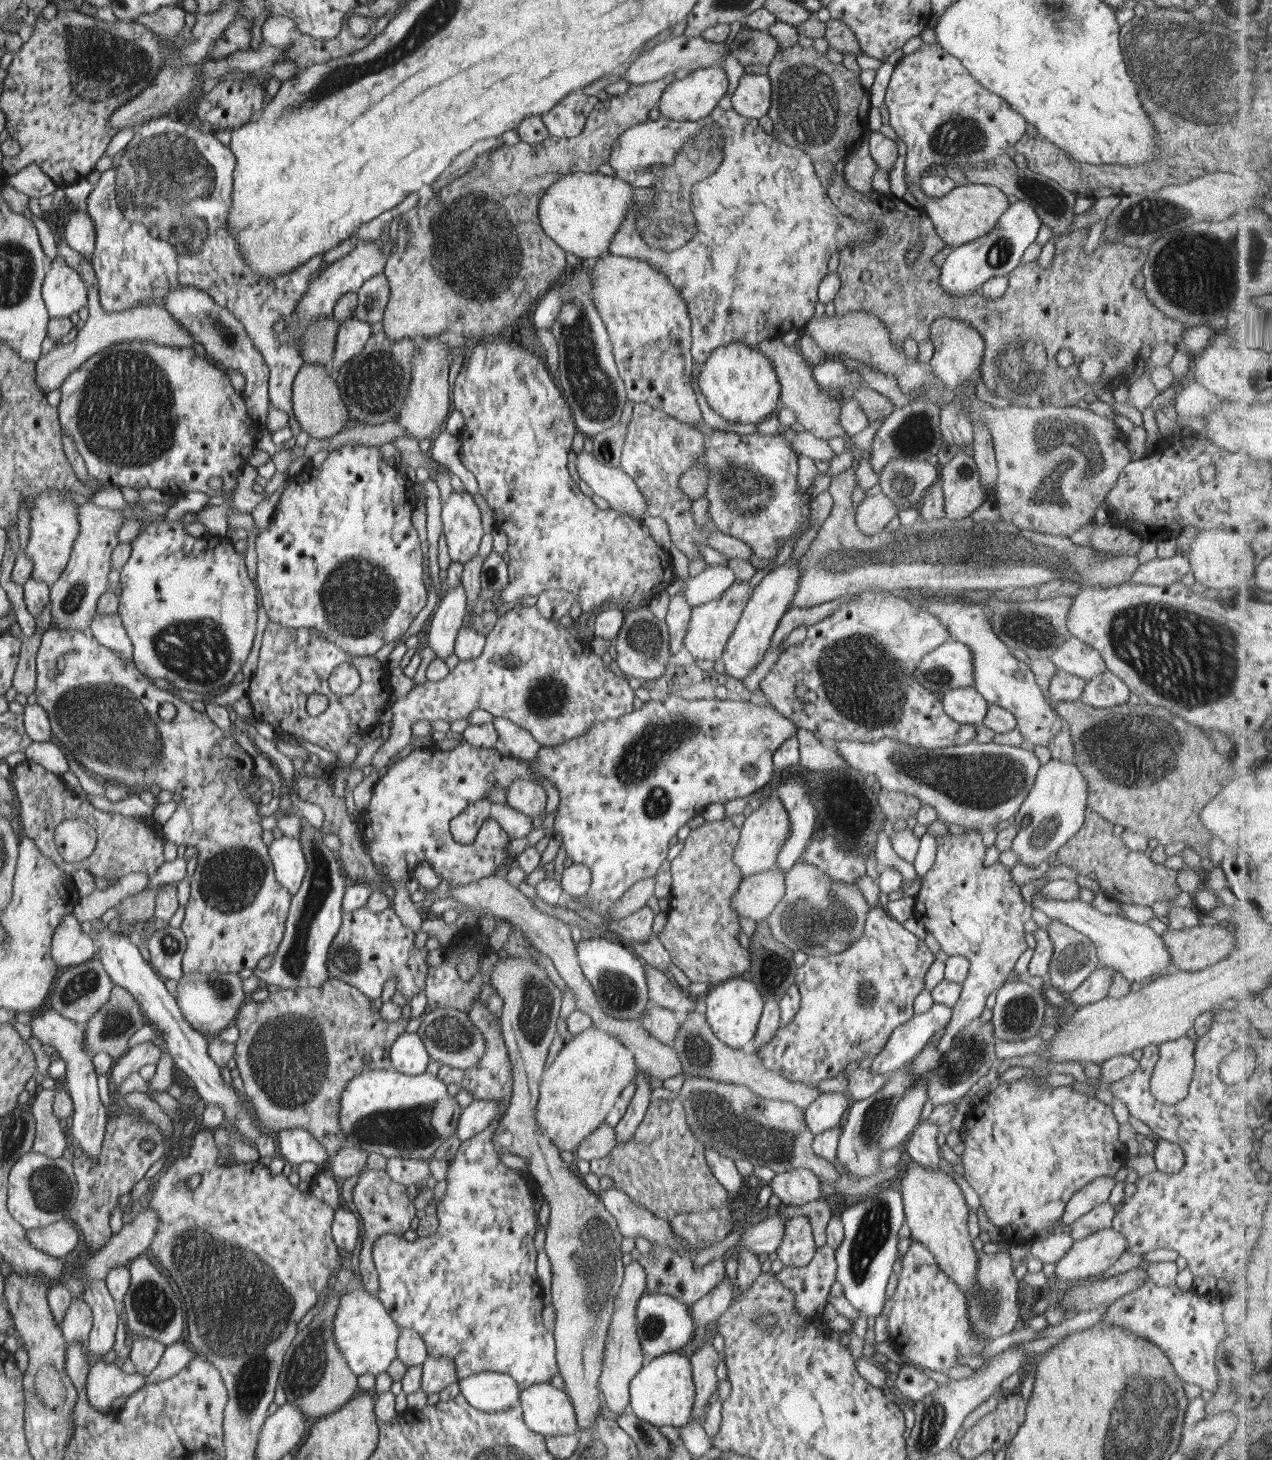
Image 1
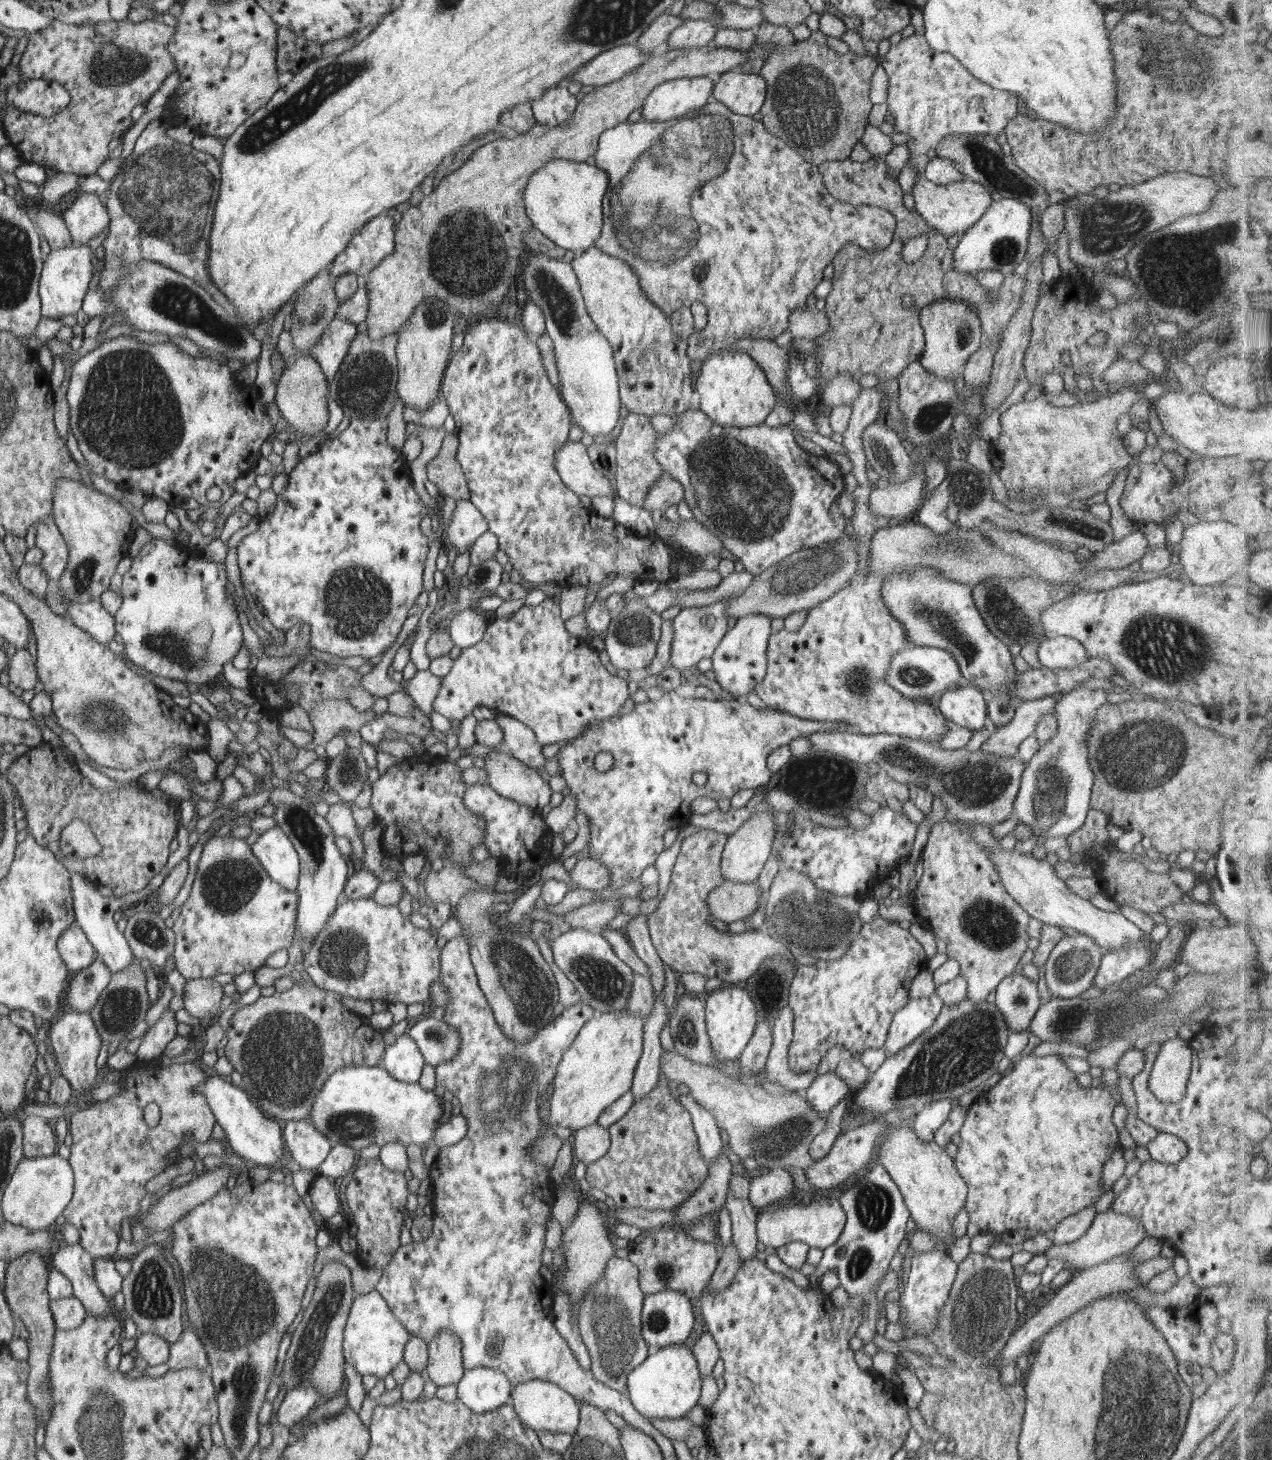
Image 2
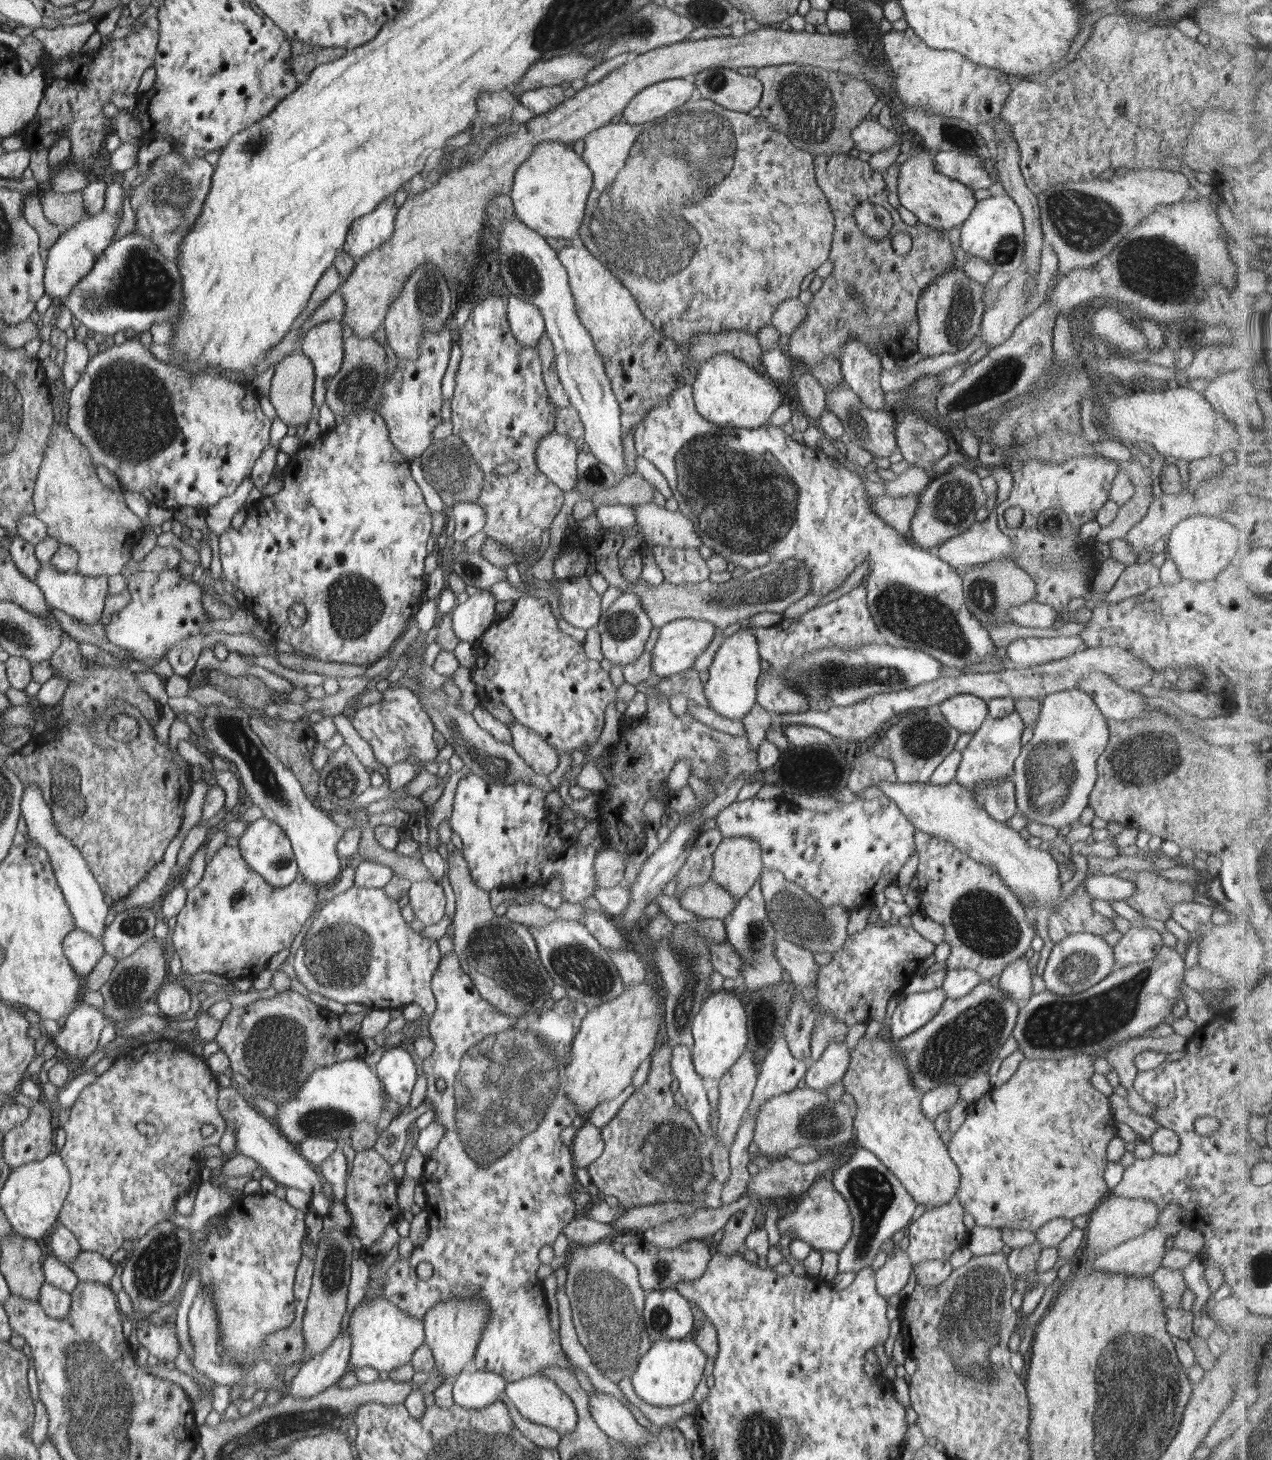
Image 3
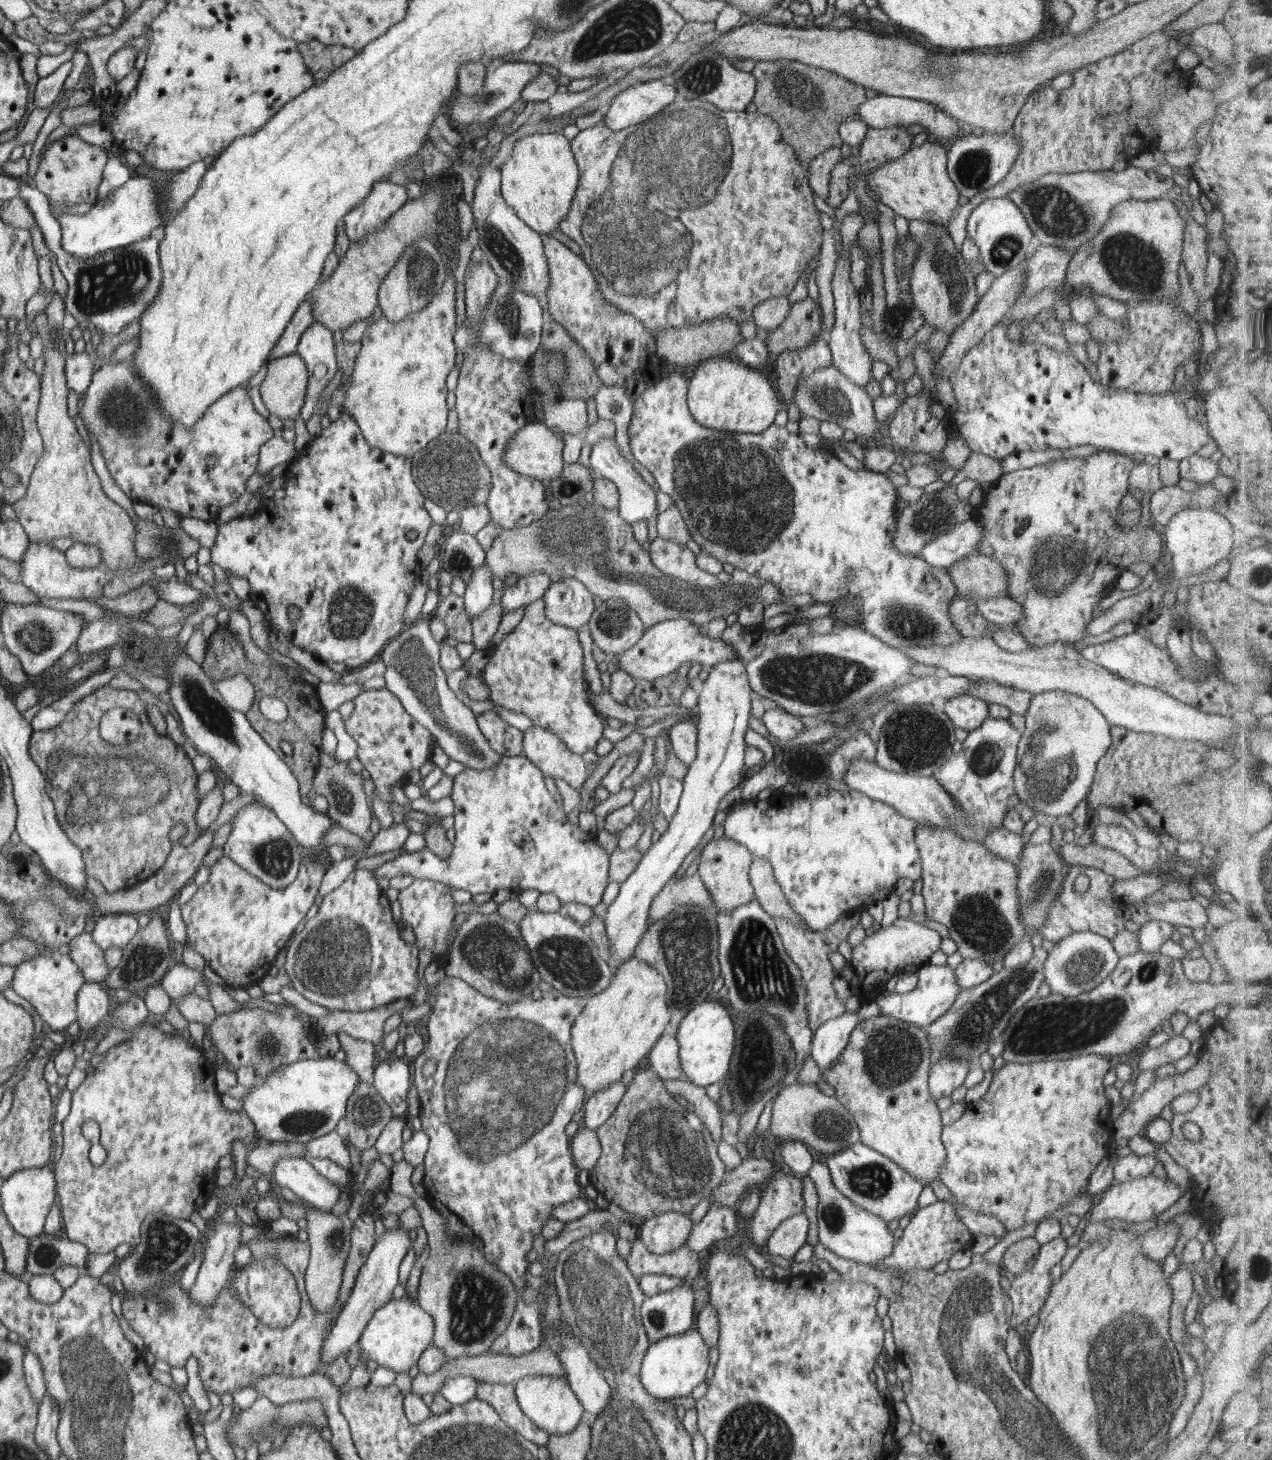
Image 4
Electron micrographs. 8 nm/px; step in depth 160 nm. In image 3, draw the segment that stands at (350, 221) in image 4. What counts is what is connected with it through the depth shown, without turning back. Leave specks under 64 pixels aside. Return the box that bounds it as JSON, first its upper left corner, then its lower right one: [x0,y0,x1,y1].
[343,196,399,260]

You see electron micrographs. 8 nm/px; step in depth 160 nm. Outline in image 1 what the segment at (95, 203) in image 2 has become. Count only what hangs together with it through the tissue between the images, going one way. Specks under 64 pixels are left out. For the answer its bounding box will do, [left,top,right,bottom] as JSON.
[65,209,95,260]

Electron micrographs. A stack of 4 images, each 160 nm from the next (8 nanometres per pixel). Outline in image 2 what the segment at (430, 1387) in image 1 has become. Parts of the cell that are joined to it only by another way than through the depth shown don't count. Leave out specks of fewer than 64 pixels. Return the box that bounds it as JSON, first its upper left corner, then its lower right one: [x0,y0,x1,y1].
[425,1330,463,1387]

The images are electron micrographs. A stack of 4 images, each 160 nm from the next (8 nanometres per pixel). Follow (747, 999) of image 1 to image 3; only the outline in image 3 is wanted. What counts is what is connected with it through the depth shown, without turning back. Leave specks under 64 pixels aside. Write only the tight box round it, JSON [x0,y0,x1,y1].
[691,990,748,1079]

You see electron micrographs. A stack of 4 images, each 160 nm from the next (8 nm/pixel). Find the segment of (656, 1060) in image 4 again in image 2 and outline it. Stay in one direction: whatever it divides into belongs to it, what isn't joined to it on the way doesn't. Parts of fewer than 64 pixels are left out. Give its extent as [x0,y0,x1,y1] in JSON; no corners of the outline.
[679,1095,723,1165]

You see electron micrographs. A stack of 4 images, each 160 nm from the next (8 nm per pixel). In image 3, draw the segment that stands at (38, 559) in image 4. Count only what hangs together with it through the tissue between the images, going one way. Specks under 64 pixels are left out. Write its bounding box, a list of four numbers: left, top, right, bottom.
[34,563,108,625]

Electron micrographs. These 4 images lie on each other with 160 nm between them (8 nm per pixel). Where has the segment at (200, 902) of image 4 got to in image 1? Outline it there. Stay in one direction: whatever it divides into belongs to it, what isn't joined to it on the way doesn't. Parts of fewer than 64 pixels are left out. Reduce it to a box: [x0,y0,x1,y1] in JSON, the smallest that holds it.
[35,624,294,973]

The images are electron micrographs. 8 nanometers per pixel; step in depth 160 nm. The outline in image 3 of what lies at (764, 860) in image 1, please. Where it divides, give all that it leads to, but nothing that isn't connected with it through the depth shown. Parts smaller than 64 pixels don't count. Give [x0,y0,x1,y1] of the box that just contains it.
[711,837,764,898]

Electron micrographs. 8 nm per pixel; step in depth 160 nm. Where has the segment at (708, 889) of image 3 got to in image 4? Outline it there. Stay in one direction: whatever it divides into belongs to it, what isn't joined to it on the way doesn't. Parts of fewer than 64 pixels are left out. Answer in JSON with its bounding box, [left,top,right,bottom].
[649,873,715,924]

